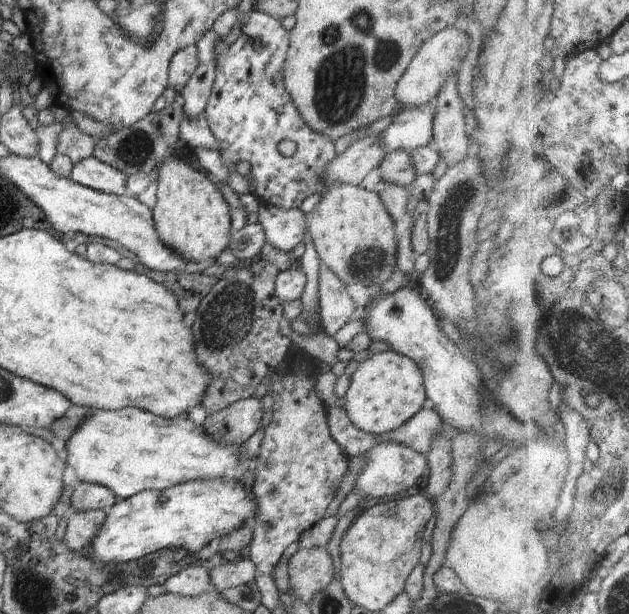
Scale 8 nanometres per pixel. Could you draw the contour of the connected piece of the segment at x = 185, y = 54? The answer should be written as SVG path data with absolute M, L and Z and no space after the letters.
M188 46L177 51L171 59L167 87L181 92L199 64L198 46Z

